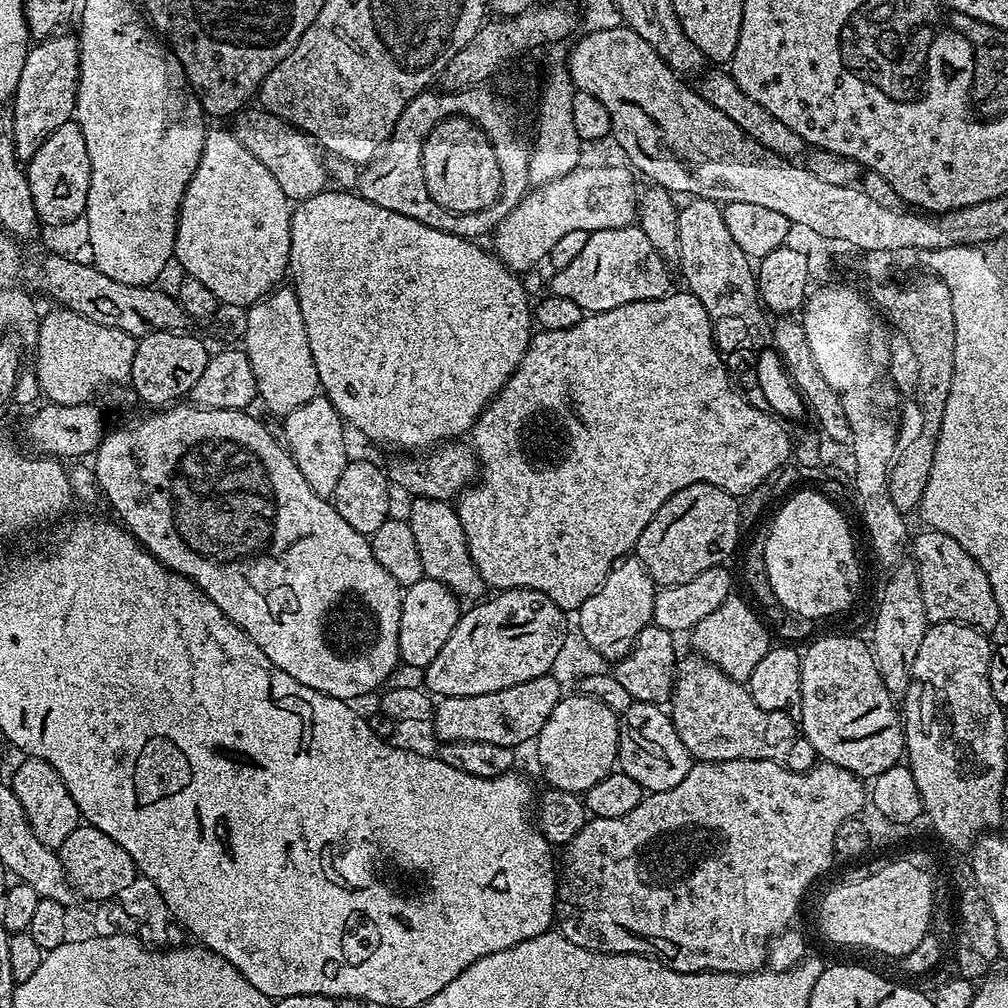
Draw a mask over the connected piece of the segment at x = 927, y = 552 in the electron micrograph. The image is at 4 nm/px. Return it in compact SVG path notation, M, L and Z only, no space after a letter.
M931 530L915 533L910 544L910 556L916 563L918 580L925 612L932 624L941 624L949 620L955 624L968 624L981 632L991 633L991 628L999 629L1000 611L998 598L994 598L994 590L990 586L990 578L986 578L986 570L950 538L950 534L942 534Z

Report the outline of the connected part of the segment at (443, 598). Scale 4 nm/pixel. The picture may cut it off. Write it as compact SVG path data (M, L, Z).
M427 578L414 582L414 586L403 589L402 622L398 634L398 650L403 663L420 666L424 669L434 662L438 650L446 646L446 638L454 634L454 626L458 626L462 615L461 597L442 586L442 582L434 582Z

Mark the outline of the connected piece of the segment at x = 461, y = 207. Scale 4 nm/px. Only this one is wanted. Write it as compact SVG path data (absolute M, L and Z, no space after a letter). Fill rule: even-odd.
M462 116L444 119L430 132L423 144L423 180L434 202L452 213L474 213L499 201L503 172L493 141L475 121Z

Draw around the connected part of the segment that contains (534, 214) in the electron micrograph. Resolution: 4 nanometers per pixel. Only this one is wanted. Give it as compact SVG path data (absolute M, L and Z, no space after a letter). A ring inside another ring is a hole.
M596 164L593 168L579 166L556 181L550 181L540 187L533 187L525 192L524 197L518 202L518 206L514 206L514 210L496 227L495 233L491 237L491 240L493 239L492 244L490 243L491 251L513 272L525 274L524 272L530 271L535 264L543 265L547 261L550 250L554 250L555 244L565 234L570 234L573 230L597 232L598 230L614 230L635 225L638 220L637 177L631 167L623 167L619 168L616 164Z

